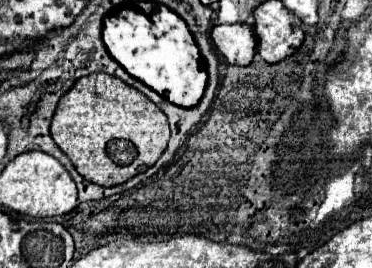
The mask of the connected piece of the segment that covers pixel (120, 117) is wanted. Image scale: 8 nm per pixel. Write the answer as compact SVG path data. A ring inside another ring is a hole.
M104 72L74 82L70 92L60 98L50 130L74 168L100 186L122 184L150 168L162 156L170 138L166 114L142 92Z

